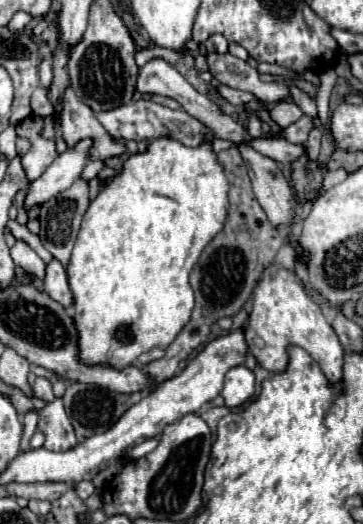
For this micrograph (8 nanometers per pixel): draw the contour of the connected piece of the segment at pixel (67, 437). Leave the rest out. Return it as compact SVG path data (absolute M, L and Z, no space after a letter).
M61 397L39 409L39 431L45 435L45 449L49 451L69 451L77 445L73 425L63 409Z

